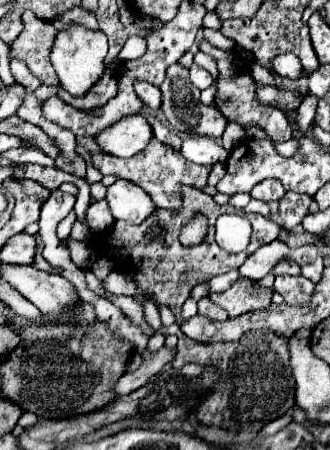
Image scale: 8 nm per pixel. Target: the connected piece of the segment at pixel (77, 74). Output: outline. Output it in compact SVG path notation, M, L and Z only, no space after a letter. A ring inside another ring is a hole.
M68 26L68 30L58 32L52 48L52 66L58 74L60 86L72 96L84 96L104 74L104 58L108 54L108 38L100 30L86 30L84 26Z

